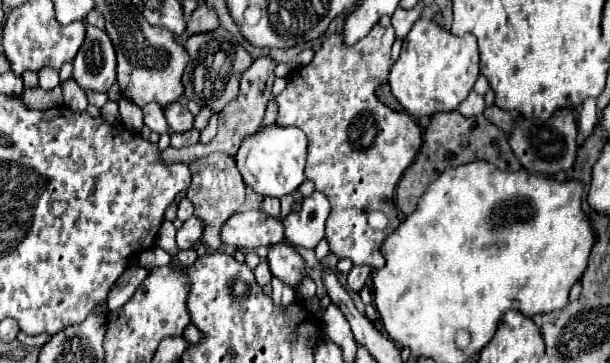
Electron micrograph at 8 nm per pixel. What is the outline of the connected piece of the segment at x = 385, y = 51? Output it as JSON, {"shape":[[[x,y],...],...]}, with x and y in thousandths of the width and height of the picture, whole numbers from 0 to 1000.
{"shape":[[[615,66],[608,88],[582,116],[579,127],[562,116],[559,94],[546,94],[530,110],[526,138],[513,165],[487,187],[470,209],[470,242],[451,270],[454,281],[454,342],[487,347],[503,369],[507,386],[507,441],[503,441],[503,490],[516,507],[516,523],[533,534],[543,562],[543,590],[536,601],[533,661],[539,667],[543,694],[552,711],[572,711],[585,733],[628,738],[628,672],[638,645],[651,634],[654,617],[638,617],[631,639],[611,639],[602,623],[602,590],[608,579],[625,579],[648,606],[648,518],[657,496],[664,463],[680,441],[690,408],[690,353],[680,325],[670,314],[654,314],[625,287],[615,264],[615,248],[634,226],[641,187],[641,127],[648,116],[644,77],[628,77]]]}

